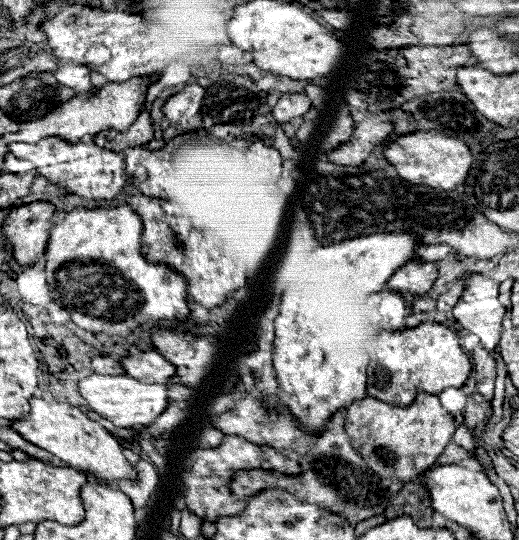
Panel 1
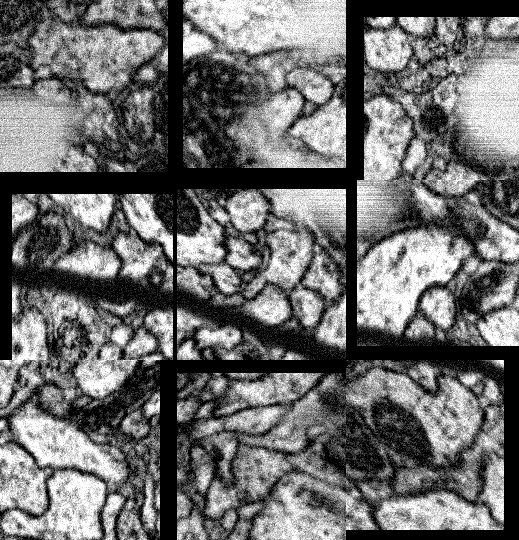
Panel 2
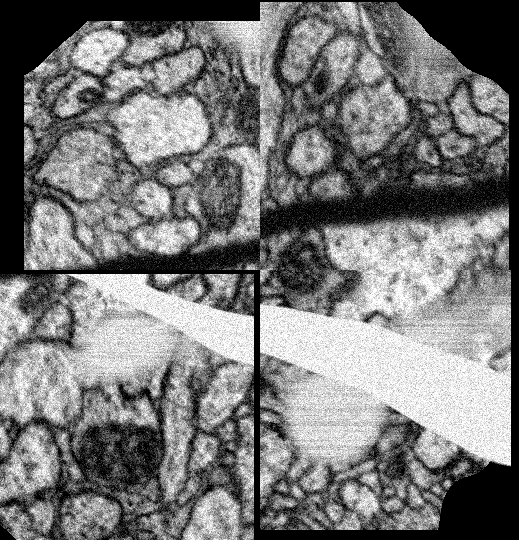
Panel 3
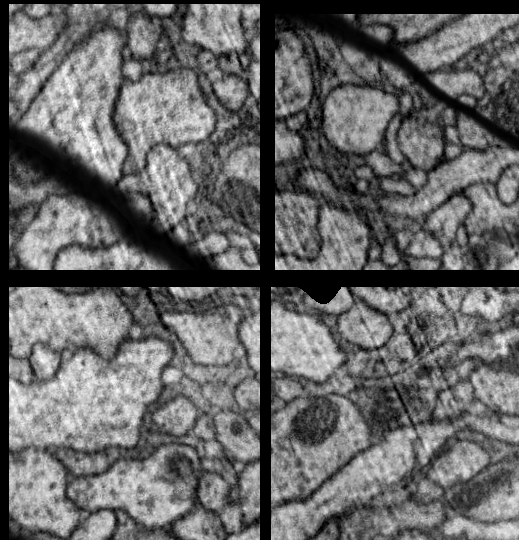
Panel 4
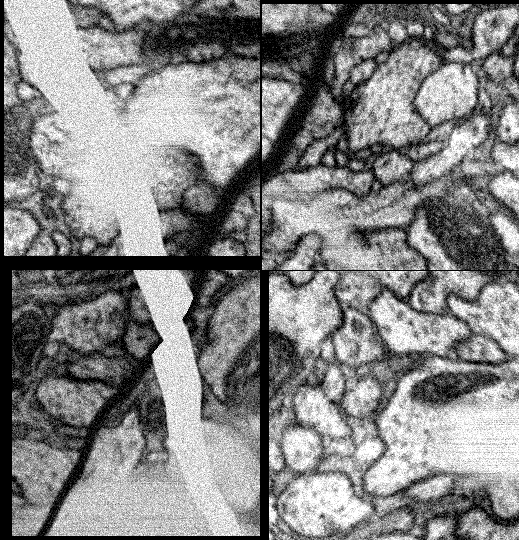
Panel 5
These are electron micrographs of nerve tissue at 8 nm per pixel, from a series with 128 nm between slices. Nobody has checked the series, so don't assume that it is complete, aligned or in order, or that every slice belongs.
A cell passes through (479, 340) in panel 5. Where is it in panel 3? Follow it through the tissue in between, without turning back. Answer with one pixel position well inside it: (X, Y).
(59, 323)

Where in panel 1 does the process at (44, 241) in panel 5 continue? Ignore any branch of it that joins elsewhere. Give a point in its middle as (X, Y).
(485, 363)

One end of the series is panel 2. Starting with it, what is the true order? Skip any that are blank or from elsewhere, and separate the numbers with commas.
2, 1, 4, 3, 5

